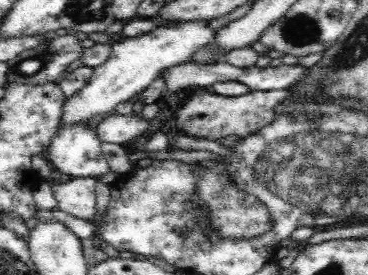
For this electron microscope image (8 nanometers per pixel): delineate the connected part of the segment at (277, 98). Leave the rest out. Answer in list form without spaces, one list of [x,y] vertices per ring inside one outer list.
[[[196,90],[187,103],[172,111],[175,125],[185,135],[215,140],[229,135],[249,135],[269,125],[274,119],[274,107],[290,98],[286,90],[249,92],[239,97],[225,97],[210,90]]]

